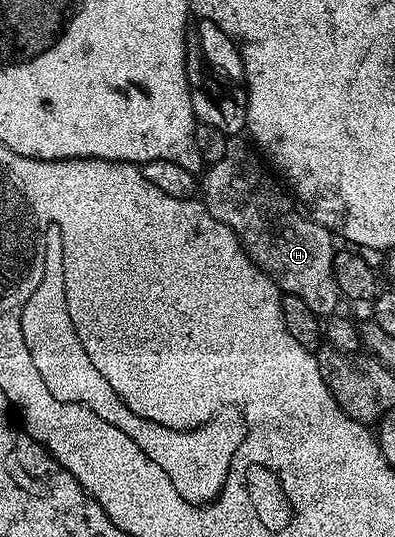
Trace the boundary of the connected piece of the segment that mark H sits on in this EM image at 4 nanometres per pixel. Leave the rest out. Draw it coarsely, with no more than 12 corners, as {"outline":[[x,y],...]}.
{"outline":[[243,145],[201,177],[255,268],[334,314],[337,245]]}

